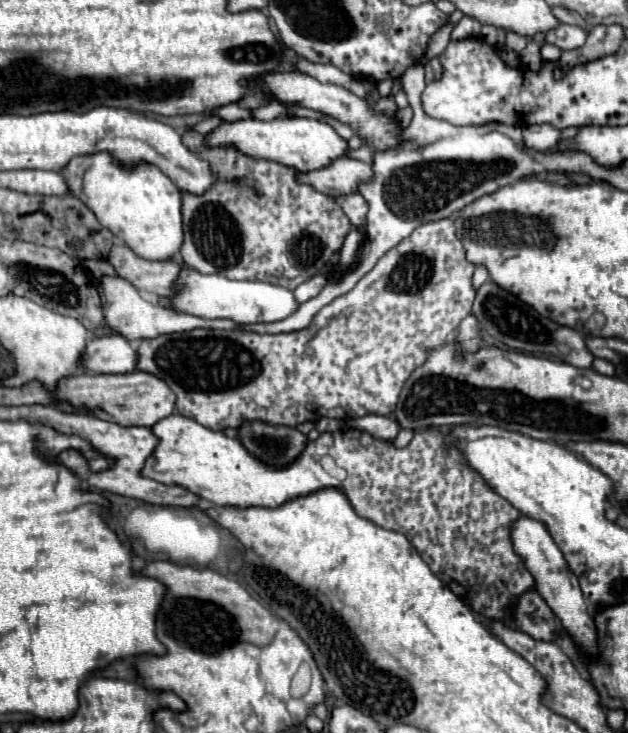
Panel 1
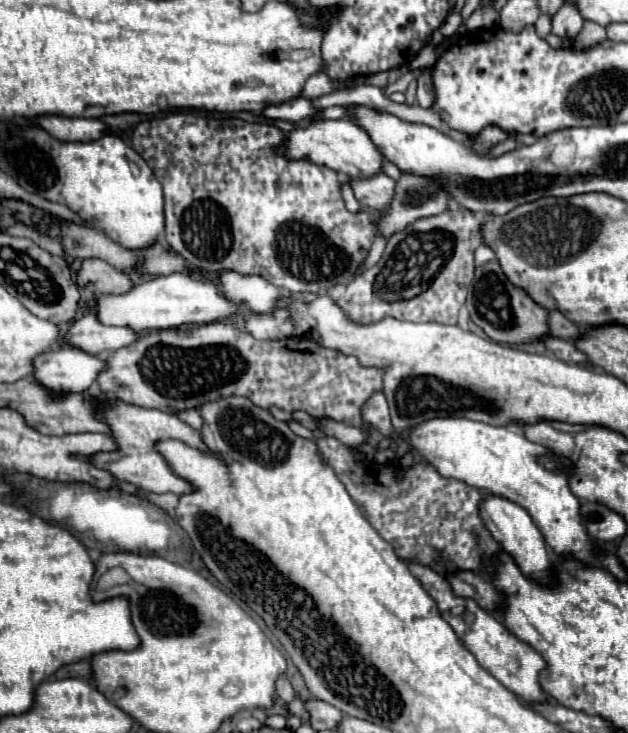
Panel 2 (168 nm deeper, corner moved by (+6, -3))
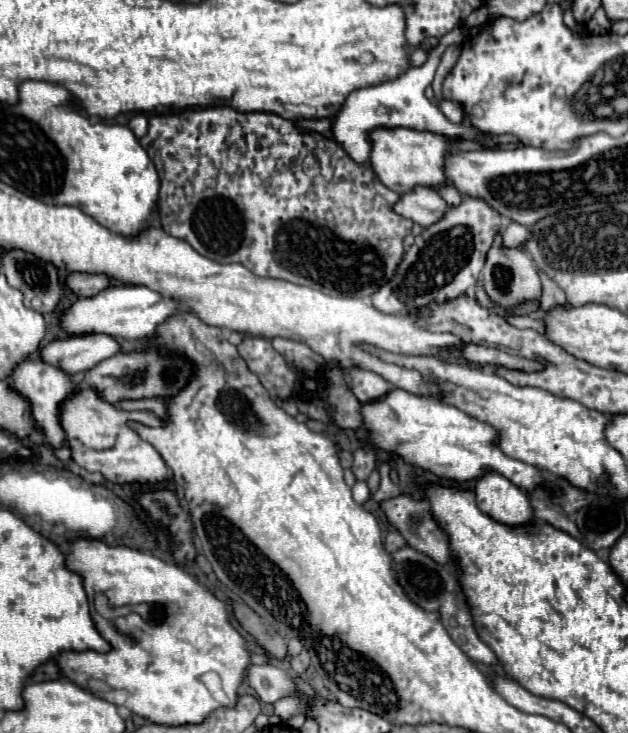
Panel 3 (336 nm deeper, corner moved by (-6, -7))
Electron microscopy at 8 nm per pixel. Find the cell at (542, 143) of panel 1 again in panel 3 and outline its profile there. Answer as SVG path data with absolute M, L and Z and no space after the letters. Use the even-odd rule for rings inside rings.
M464 24L456 26L452 32L448 32L444 38L440 38L440 44L436 48L430 50L428 62L420 68L410 68L406 70L402 76L398 76L396 80L384 82L384 84L374 84L368 88L360 88L352 94L348 94L348 100L344 100L344 108L340 108L340 112L336 112L336 116L332 118L332 134L334 140L358 162L358 164L366 164L370 158L370 140L368 140L368 132L380 128L380 126L406 126L406 128L416 128L416 130L426 130L426 132L444 132L444 136L464 136L464 140L470 142L478 142L488 150L498 150L498 144L488 138L486 134L482 134L478 128L460 122L454 124L450 120L446 120L446 116L438 110L438 106L430 104L430 100L424 96L426 86L432 82L432 76L436 72L436 66L440 62L442 52L446 50L446 46L450 44L462 44L468 38L468 28Z

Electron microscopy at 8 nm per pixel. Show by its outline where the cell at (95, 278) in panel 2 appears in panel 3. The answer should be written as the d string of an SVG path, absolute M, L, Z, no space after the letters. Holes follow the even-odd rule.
M70 274L66 286L78 296L96 296L110 286L110 276L106 274Z

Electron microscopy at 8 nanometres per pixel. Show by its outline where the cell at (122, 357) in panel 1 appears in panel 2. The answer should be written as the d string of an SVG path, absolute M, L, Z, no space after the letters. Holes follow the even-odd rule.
M52 348L32 362L34 380L48 388L54 396L86 392L94 384L104 362L98 356L86 354L78 348Z

